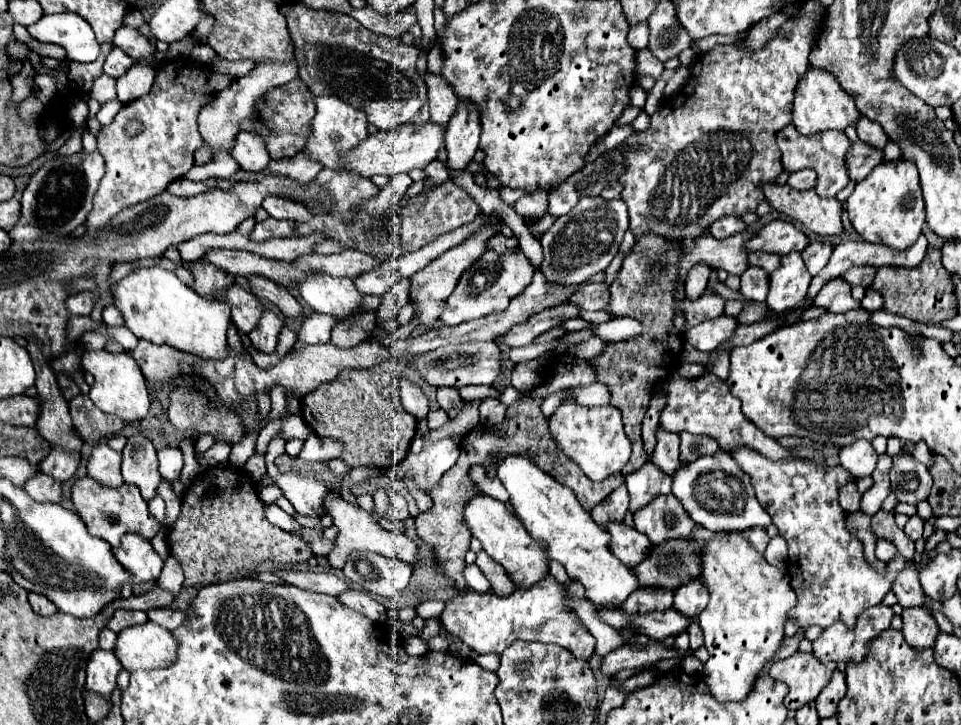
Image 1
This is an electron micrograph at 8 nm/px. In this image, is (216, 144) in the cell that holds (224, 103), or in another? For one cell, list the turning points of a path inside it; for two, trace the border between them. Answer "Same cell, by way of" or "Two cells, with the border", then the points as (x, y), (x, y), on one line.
Same cell, by way of (218, 124)

